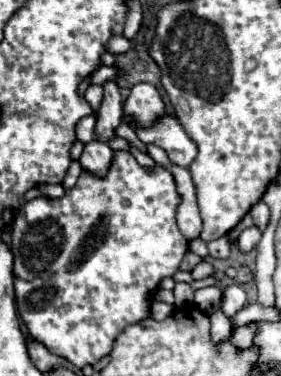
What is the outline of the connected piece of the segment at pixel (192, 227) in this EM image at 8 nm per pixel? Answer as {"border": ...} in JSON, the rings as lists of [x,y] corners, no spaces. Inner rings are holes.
{"border":[[[150,145],[148,147],[148,155],[158,163],[162,165],[166,171],[172,173],[174,177],[174,183],[176,183],[176,191],[180,195],[180,205],[176,209],[176,219],[178,219],[178,227],[180,231],[184,233],[186,239],[196,239],[202,231],[202,219],[200,219],[200,213],[198,213],[198,203],[196,203],[196,189],[194,189],[194,183],[190,179],[190,173],[182,167],[178,167],[176,163],[172,163],[166,155],[166,151],[158,145]]]}

